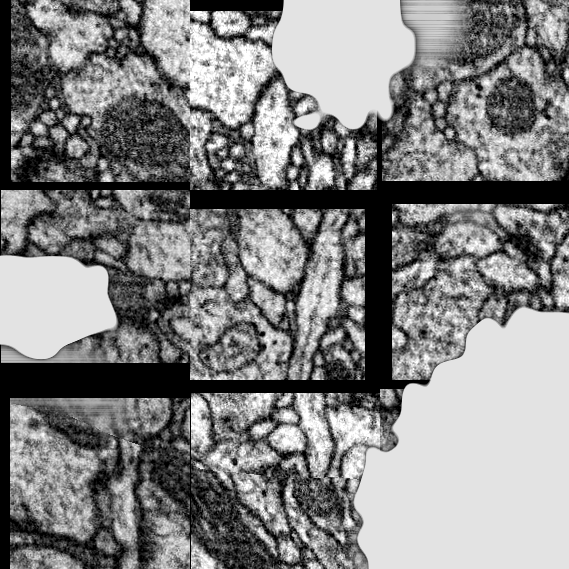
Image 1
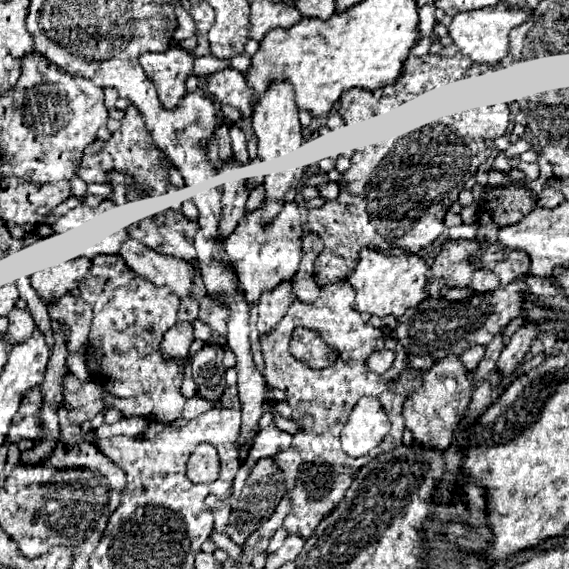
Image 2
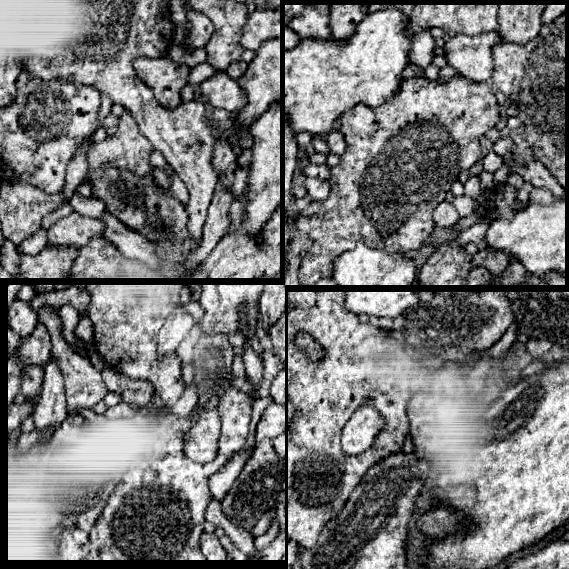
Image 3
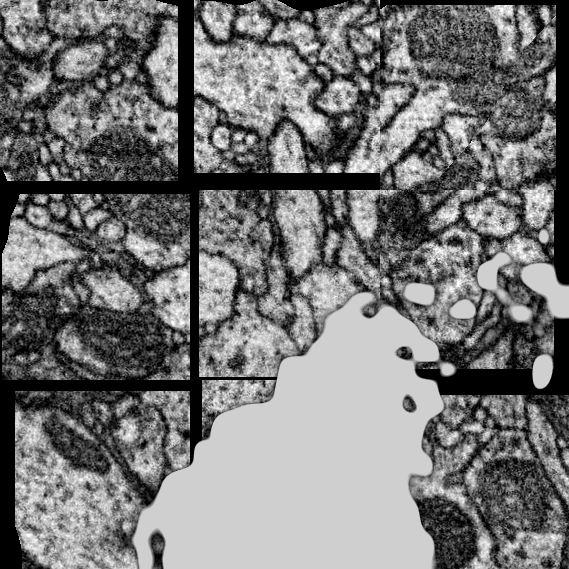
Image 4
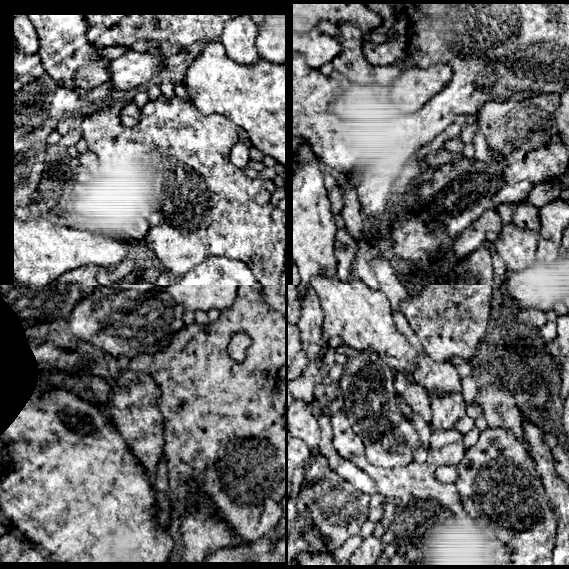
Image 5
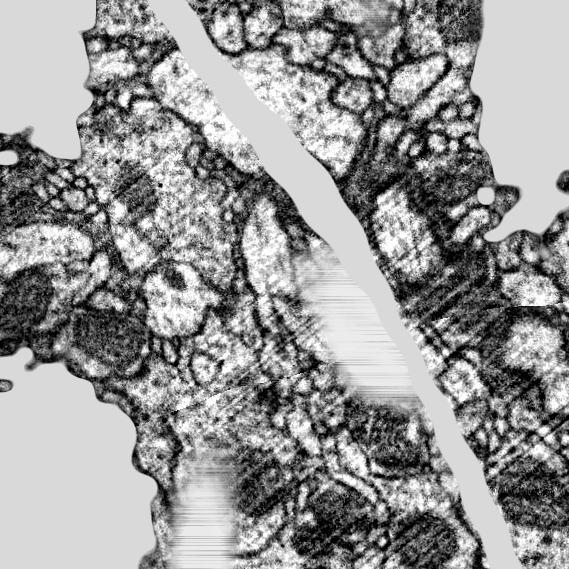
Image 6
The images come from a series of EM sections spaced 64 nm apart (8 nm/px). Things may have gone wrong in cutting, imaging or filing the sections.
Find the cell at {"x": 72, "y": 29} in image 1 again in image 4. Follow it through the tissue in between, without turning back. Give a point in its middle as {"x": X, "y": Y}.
{"x": 89, "y": 59}

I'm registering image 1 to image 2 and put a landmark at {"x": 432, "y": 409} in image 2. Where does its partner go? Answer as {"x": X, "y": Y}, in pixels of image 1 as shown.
{"x": 138, "y": 414}

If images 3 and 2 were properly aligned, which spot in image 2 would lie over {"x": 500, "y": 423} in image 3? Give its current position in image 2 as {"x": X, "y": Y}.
{"x": 501, "y": 428}

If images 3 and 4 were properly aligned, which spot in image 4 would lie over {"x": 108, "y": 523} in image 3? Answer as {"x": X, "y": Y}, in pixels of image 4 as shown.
{"x": 480, "y": 533}

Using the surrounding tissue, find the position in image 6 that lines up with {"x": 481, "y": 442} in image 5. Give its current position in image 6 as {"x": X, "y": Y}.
{"x": 504, "y": 436}

